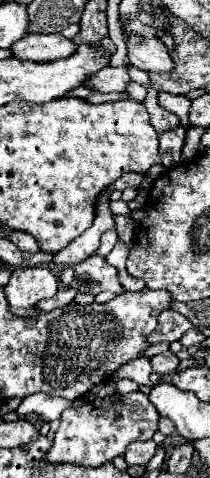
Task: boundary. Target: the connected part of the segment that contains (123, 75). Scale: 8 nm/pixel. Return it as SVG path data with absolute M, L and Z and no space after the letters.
M123 64L119 68L103 68L103 70L99 70L87 82L87 86L93 86L97 92L123 92L129 82L131 82L129 66Z

